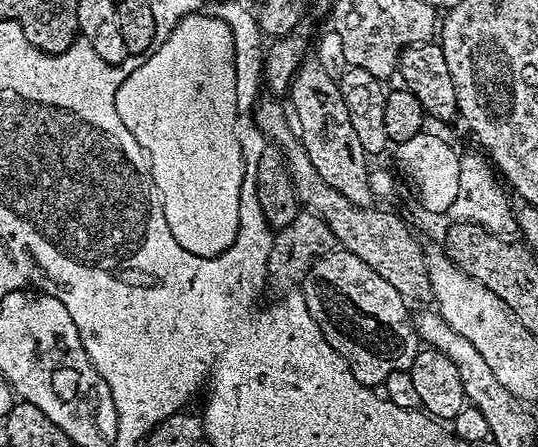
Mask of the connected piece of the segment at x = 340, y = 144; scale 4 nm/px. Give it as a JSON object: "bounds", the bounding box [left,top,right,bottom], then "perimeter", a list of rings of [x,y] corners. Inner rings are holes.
{"bounds":[287,58,375,205],"perimeter":[[[306,58],[291,82],[287,100],[291,105],[295,131],[301,137],[303,150],[307,150],[307,158],[311,166],[315,166],[319,178],[323,178],[331,190],[339,190],[347,202],[372,205],[375,197],[369,185],[371,164],[359,143],[359,137],[355,135],[355,129],[351,127],[351,114],[347,114],[340,83],[327,74],[327,70],[323,70],[315,58]]]}

